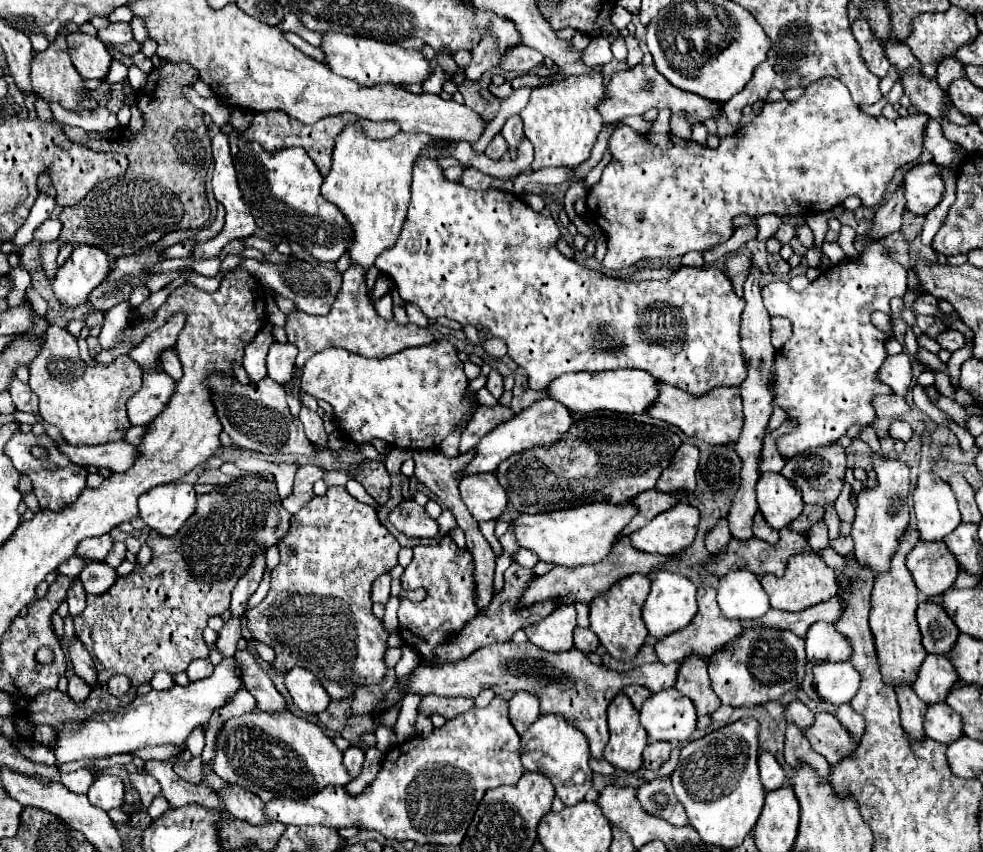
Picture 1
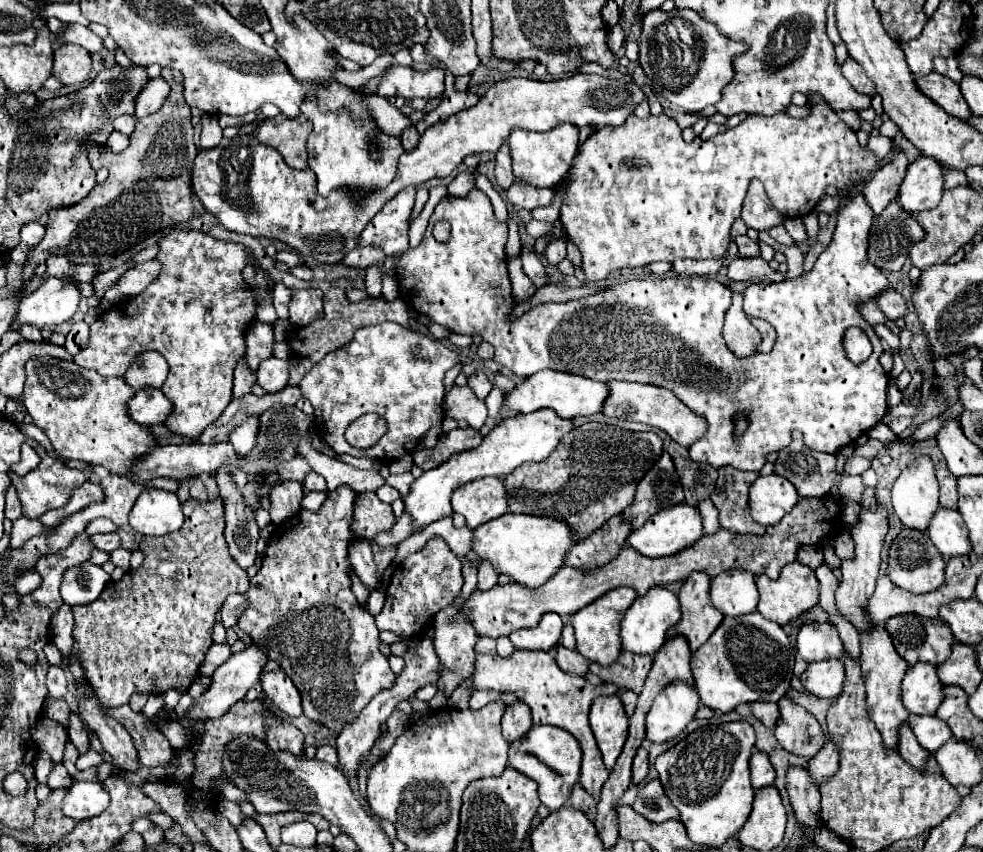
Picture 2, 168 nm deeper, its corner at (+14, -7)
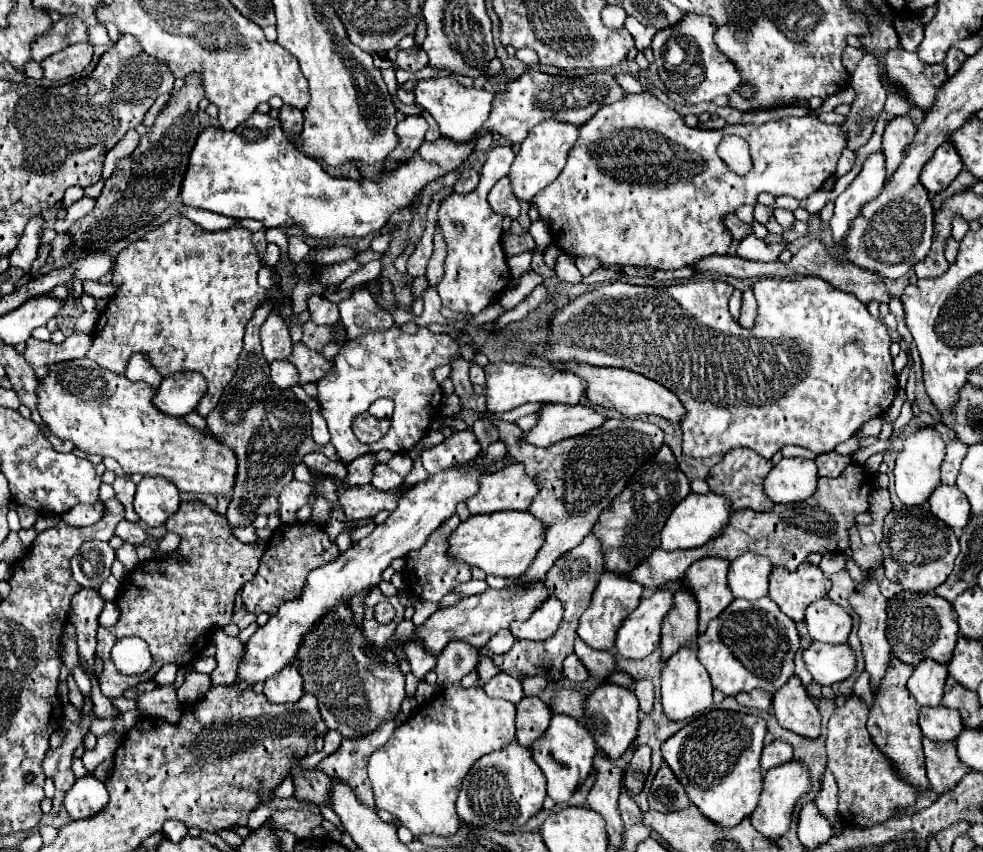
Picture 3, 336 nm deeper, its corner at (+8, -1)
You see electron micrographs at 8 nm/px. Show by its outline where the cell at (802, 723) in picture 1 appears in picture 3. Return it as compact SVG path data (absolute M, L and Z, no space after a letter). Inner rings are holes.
M752 690L748 694L738 694L736 700L738 700L738 704L742 704L746 708L758 708L758 710L766 710L766 712L770 712L770 708L772 708L772 696L764 690Z

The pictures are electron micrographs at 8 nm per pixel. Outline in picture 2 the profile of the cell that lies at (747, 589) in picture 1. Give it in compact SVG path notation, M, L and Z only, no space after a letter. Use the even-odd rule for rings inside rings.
M734 568L734 572L720 572L712 578L710 598L724 616L736 618L750 614L758 604L756 576L740 568Z

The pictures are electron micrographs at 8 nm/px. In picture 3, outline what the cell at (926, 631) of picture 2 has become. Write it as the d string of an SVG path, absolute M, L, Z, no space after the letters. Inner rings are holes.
M904 592L900 598L888 600L888 626L886 636L892 646L892 654L902 660L904 664L916 666L924 658L932 658L940 664L948 664L952 658L952 650L958 640L958 622L956 612L952 610L950 602L936 598L932 594L918 594L918 592Z

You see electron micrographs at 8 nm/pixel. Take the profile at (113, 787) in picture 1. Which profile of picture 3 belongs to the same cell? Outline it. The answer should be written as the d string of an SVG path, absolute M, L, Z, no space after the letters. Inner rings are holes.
M92 774L78 778L64 798L64 808L72 820L90 818L92 814L98 814L106 804L108 804L108 790L104 782Z

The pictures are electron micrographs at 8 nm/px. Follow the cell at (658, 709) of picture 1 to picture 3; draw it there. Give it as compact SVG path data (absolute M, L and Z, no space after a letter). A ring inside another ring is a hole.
M684 648L678 650L662 670L662 708L668 720L672 722L682 722L690 720L698 714L704 714L712 708L712 684L708 678L708 672L696 658L696 650Z

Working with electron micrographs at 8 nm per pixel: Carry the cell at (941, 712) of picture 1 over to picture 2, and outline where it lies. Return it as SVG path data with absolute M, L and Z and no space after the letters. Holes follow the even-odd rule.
M912 714L908 718L908 724L912 732L916 734L920 746L932 754L952 738L950 726L944 720L938 720L938 716L914 716Z

